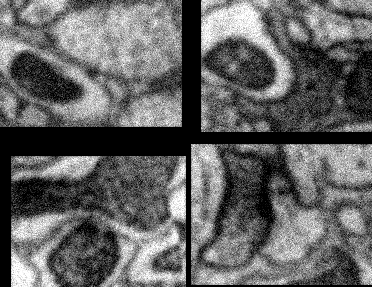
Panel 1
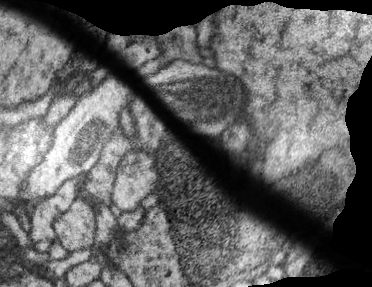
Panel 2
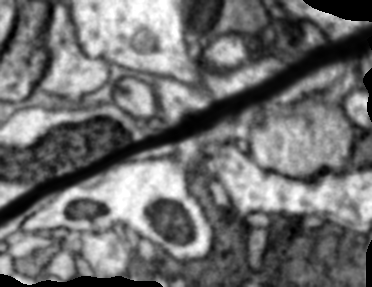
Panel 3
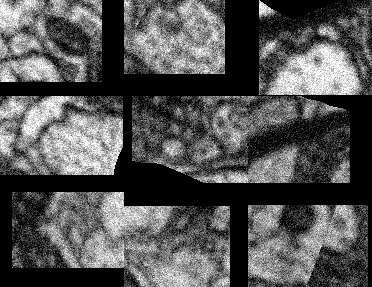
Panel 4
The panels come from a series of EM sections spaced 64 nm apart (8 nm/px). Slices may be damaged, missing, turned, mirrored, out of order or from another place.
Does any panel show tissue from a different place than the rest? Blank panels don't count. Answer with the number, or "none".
2

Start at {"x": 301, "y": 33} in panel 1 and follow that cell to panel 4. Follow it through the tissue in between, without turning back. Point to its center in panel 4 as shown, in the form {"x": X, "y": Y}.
{"x": 5, "y": 134}

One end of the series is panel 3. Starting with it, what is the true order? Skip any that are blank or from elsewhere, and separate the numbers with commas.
3, 1, 4

